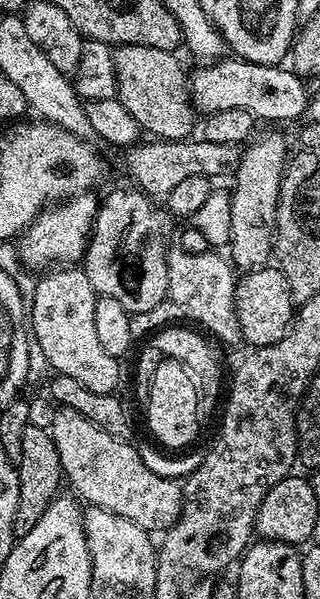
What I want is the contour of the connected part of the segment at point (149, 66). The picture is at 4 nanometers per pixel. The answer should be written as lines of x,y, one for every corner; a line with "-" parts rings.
118,44
112,49
117,79
116,99
135,118
138,129
150,132
159,140
184,140
193,128
195,109
189,98
187,72
181,69
176,55
151,46

